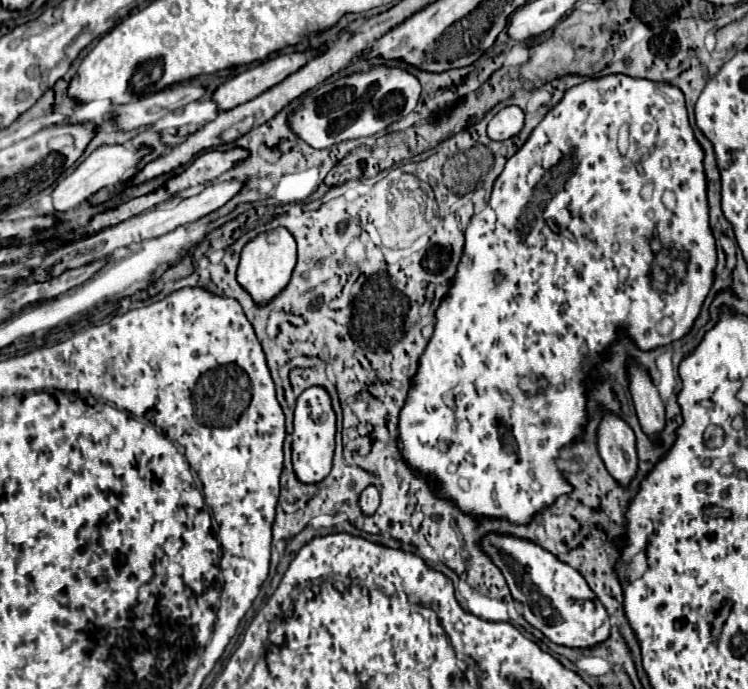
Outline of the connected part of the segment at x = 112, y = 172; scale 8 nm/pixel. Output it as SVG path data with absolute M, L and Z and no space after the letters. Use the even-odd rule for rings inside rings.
M113 145L113 147L99 147L95 149L71 175L67 175L53 191L53 205L57 211L67 211L67 209L73 209L77 207L79 203L83 203L85 199L89 199L93 193L97 193L99 189L103 187L111 187L111 185L117 185L123 181L125 177L125 171L135 167L141 157L145 155L145 151L137 151L137 153L131 153L127 151L123 145Z

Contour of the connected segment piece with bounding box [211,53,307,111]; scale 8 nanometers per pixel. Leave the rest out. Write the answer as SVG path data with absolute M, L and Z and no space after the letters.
M277 55L267 61L261 61L257 65L251 65L231 79L227 79L223 85L219 85L211 97L211 101L217 105L219 111L233 109L241 103L247 103L273 85L281 83L285 77L295 73L307 63L307 55Z

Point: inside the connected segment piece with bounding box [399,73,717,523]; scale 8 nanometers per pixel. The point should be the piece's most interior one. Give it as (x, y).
(569, 225)

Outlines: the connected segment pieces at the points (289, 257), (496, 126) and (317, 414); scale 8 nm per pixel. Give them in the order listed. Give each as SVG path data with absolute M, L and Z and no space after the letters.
M277 227L277 229L271 229L267 233L259 233L255 239L251 239L243 247L239 269L237 269L237 281L251 293L255 303L267 303L281 289L285 289L285 285L291 279L295 263L297 263L295 237L291 235L289 229Z
M515 105L501 109L487 125L487 135L493 141L503 141L515 137L523 127L523 111Z
M313 385L305 389L295 407L295 433L293 433L293 469L297 479L303 483L319 483L331 471L331 459L335 451L335 411L331 407L331 397L325 387Z

